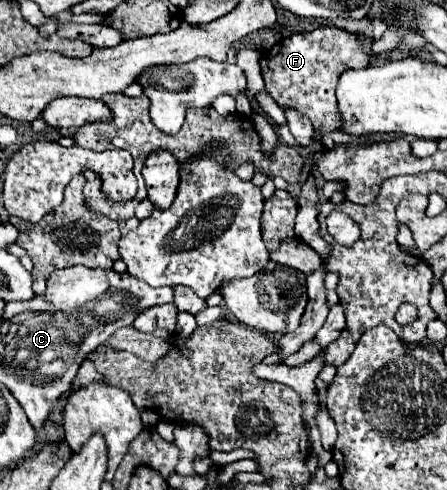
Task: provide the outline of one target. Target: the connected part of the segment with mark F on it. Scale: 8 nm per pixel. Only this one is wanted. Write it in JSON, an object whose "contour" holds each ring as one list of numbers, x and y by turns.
{"contour":[[327,20,315,30,295,32,283,38,279,44,261,54,261,74,265,80,265,90,283,104,299,108,315,128,315,132,339,132,343,130,343,118,337,110,335,86,339,76,347,68,365,68,369,54,363,50,363,44,357,34,349,32,343,20]]}

